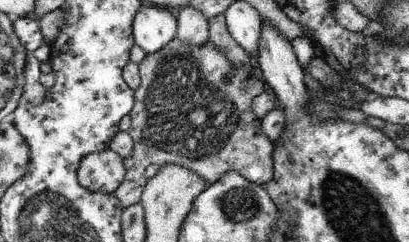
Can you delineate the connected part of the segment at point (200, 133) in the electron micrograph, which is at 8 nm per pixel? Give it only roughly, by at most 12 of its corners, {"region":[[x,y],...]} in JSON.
{"region":[[207,41],[138,64],[121,209],[150,164],[272,178],[263,92]]}

